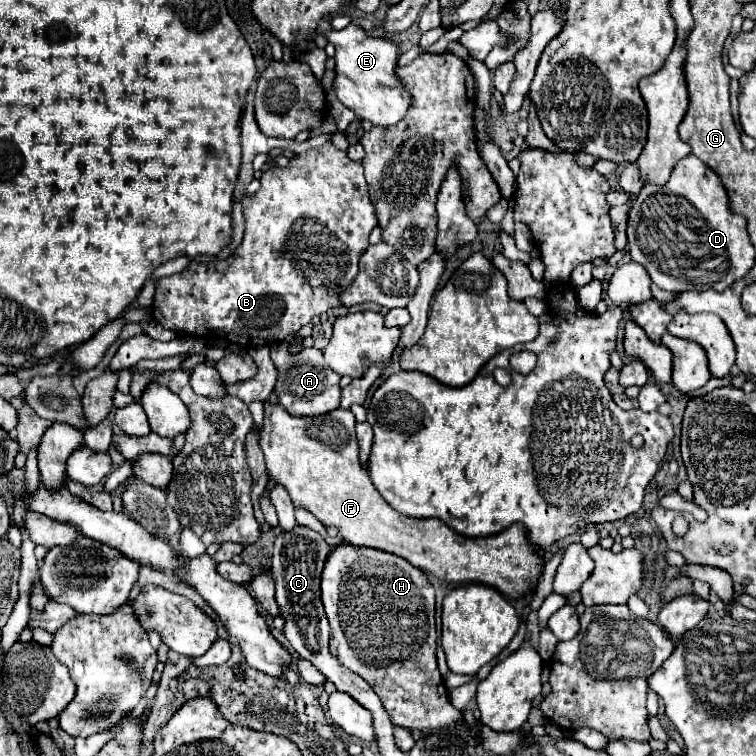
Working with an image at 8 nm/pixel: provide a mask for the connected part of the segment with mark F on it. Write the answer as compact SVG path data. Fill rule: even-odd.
M264 404L264 426L260 428L260 448L266 458L266 468L270 478L274 478L278 484L286 486L290 492L294 506L304 506L310 510L324 526L336 526L342 540L354 546L370 546L378 550L392 552L396 556L402 556L412 566L434 574L440 580L446 582L480 582L488 584L496 590L500 590L504 596L512 600L520 600L526 596L534 596L538 580L544 572L544 556L542 552L530 542L526 536L528 530L524 524L516 522L510 528L494 534L494 536L482 536L482 538L468 538L454 530L450 530L444 522L438 518L410 518L400 512L396 512L392 506L388 506L378 490L374 488L370 480L370 472L360 462L360 450L356 440L356 420L350 410L336 408L334 412L314 416L314 418L296 418L284 412L280 404Z

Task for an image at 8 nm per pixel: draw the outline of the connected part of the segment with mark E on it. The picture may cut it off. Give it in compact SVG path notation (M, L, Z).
M324 20L318 32L326 36L336 48L336 96L348 106L360 120L368 120L374 126L398 124L410 110L410 92L396 74L398 68L398 46L388 38L370 38L360 26L348 24L344 30L332 30L330 22Z

